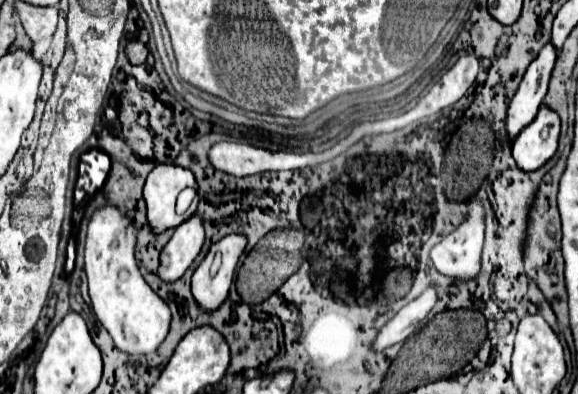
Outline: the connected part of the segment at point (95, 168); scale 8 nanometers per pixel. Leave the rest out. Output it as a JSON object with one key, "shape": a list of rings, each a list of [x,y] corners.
{"shape":[[[92,149],[85,152],[80,157],[80,162],[78,165],[78,175],[79,176],[90,176],[90,191],[87,191],[87,199],[96,194],[104,181],[108,177],[108,173],[111,169],[111,159],[110,157],[97,149]]]}

